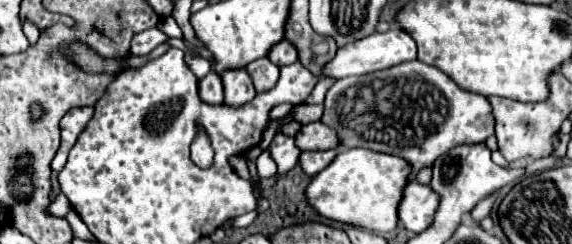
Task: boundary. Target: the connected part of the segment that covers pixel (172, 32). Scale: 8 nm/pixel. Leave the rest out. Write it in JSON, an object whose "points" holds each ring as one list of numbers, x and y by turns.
{"points":[[173,16,161,18,161,24,157,24,157,28,159,28,161,32,165,32,169,38,179,38,179,40,183,40,183,32,181,32,181,28,179,28,179,24,175,22]]}

